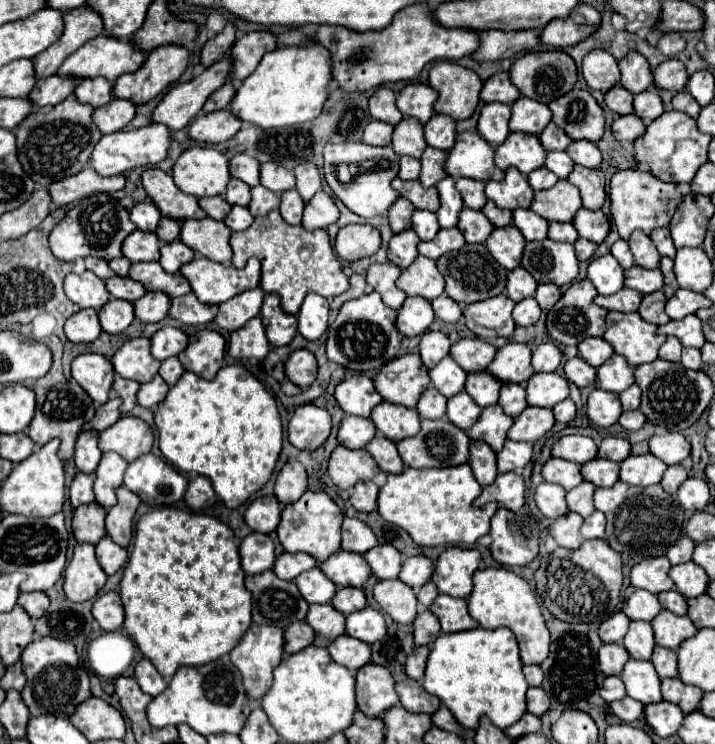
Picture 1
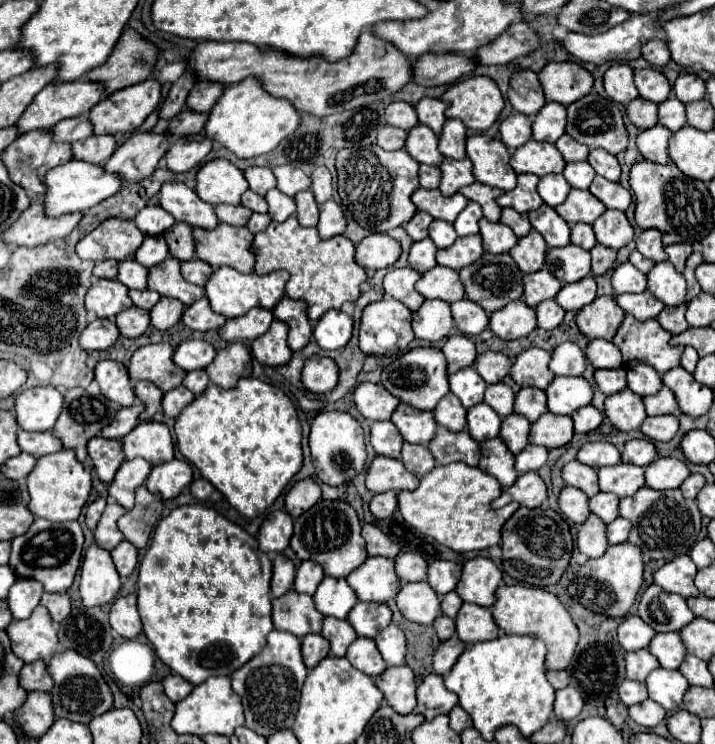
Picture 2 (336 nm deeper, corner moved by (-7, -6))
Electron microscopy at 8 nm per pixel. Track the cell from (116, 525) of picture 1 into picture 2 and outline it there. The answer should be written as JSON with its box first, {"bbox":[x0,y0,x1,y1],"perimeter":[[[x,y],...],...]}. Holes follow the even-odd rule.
{"bbox":[118,486,162,548],"perimeter":[[[144,486],[136,490],[136,504],[132,510],[128,510],[120,520],[118,528],[124,534],[124,538],[134,544],[136,548],[144,548],[150,540],[150,534],[154,530],[154,524],[158,522],[162,514],[162,500],[150,494]]]}

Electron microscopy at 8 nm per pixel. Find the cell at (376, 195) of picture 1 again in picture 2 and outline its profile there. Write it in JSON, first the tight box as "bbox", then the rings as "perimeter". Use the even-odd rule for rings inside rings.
{"bbox":[336,146,418,232],"perimeter":[[[356,146],[352,150],[340,150],[336,158],[338,172],[338,194],[342,204],[354,216],[354,220],[370,232],[386,232],[406,224],[414,214],[416,206],[410,194],[418,184],[418,162],[406,150],[386,152],[380,146]]]}

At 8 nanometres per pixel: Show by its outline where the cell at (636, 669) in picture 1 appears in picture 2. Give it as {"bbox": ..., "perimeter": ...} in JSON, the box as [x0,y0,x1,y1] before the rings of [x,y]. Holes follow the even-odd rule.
{"bbox":[646,668,688,712],"perimeter":[[[656,668],[646,678],[648,696],[658,702],[664,710],[674,712],[682,708],[682,696],[688,690],[688,680],[678,670],[664,670]]]}

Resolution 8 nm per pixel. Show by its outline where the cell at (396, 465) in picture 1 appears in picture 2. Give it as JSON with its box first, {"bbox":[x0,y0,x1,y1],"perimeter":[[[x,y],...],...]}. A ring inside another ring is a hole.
{"bbox":[402,442,436,478],"perimeter":[[[404,442],[404,446],[402,446],[402,464],[416,478],[422,478],[436,466],[432,452],[426,446],[416,446],[416,444],[408,444],[408,442]]]}

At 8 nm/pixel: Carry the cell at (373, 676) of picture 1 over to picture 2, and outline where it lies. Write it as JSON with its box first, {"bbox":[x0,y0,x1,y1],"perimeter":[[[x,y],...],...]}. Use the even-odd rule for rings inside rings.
{"bbox":[374,666,416,714],"perimeter":[[[408,666],[386,668],[380,676],[374,678],[378,690],[382,690],[384,700],[398,714],[414,712],[416,708],[416,682],[414,672]]]}

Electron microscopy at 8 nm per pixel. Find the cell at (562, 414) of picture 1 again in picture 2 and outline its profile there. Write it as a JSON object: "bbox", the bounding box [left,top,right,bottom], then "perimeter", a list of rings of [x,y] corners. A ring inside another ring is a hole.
{"bbox":[572,404,602,432],"perimeter":[[[592,404],[576,410],[576,414],[572,414],[572,420],[574,420],[574,430],[576,432],[592,432],[600,426],[602,422],[602,412],[596,410]]]}

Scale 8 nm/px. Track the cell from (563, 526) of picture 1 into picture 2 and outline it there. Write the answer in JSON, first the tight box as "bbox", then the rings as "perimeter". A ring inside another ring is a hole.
{"bbox":[576,514,608,558],"perimeter":[[[590,514],[588,520],[578,528],[578,536],[576,536],[578,550],[588,558],[600,558],[608,548],[604,530],[606,530],[606,524],[594,514]]]}

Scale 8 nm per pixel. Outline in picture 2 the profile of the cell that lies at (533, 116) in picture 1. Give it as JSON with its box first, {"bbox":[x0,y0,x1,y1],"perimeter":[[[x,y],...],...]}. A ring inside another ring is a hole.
{"bbox":[532,102,566,142],"perimeter":[[[546,102],[532,118],[532,138],[538,142],[556,142],[564,134],[566,108],[558,102]]]}

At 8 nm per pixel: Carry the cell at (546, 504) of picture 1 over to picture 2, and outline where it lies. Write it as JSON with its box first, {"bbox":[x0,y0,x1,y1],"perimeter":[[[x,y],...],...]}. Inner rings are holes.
{"bbox":[558,486,590,524],"perimeter":[[[564,486],[560,496],[558,496],[558,506],[560,506],[560,512],[564,514],[566,520],[572,520],[576,524],[582,524],[590,510],[588,510],[588,496],[574,488],[574,486]]]}

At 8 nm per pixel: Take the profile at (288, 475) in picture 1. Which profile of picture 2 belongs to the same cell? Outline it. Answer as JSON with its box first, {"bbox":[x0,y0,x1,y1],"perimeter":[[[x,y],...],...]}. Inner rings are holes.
{"bbox":[284,478,322,518],"perimeter":[[[312,478],[298,480],[286,492],[286,498],[284,498],[286,512],[292,518],[298,518],[302,512],[306,512],[308,508],[312,508],[316,504],[316,500],[320,500],[320,496],[322,496],[322,490],[320,490],[320,486]]]}

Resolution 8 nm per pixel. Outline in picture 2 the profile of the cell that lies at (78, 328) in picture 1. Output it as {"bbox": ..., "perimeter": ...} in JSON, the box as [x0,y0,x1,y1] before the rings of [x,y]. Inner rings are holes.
{"bbox":[80,318,120,352],"perimeter":[[[96,318],[80,334],[80,346],[84,350],[88,350],[88,352],[106,350],[118,340],[118,336],[120,336],[120,332],[118,332],[118,328],[116,328],[116,324],[112,320]]]}

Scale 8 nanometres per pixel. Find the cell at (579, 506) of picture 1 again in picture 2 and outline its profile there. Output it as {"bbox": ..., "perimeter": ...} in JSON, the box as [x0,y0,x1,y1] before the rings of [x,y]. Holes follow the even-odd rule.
{"bbox":[590,492,618,524],"perimeter":[[[598,492],[590,498],[590,512],[596,514],[604,524],[618,518],[618,496],[610,492]]]}

